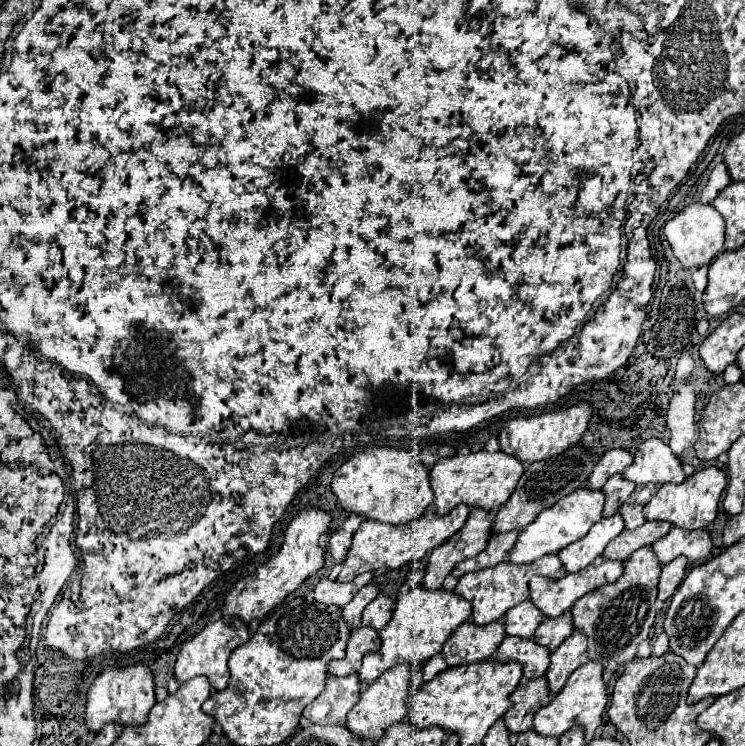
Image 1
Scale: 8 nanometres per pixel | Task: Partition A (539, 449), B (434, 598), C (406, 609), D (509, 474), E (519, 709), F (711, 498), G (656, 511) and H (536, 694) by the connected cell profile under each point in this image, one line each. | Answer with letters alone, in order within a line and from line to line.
A
B C
D
E H
F G

